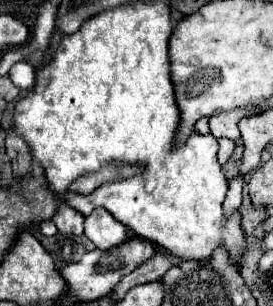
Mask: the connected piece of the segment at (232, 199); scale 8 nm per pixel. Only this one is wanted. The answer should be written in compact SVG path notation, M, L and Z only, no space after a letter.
M233 177L229 181L229 191L227 191L227 197L225 197L225 203L223 203L225 217L231 217L233 213L237 213L241 209L241 187L243 187L243 179Z

